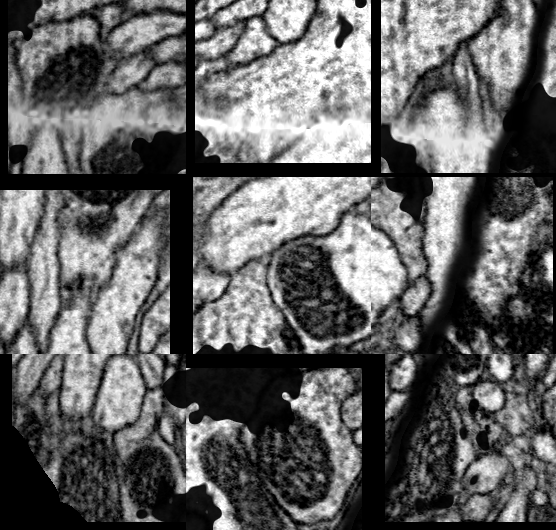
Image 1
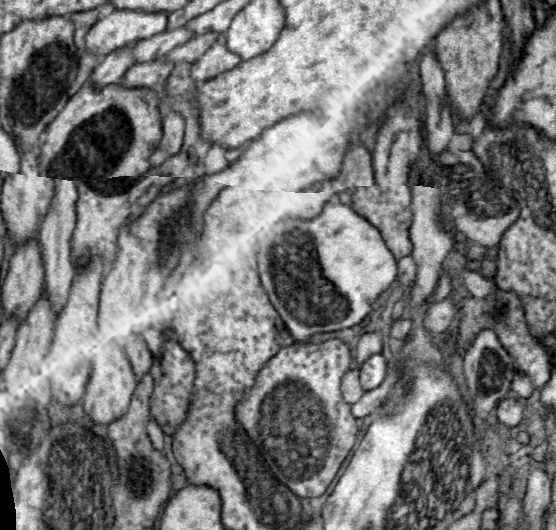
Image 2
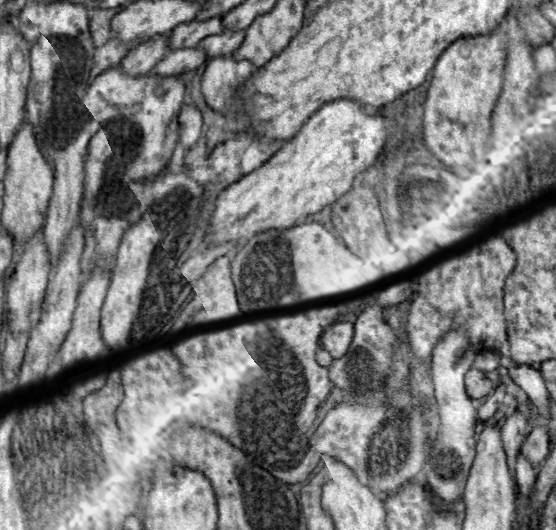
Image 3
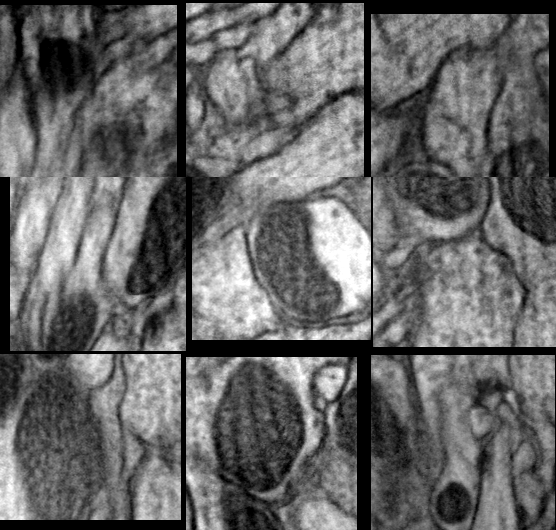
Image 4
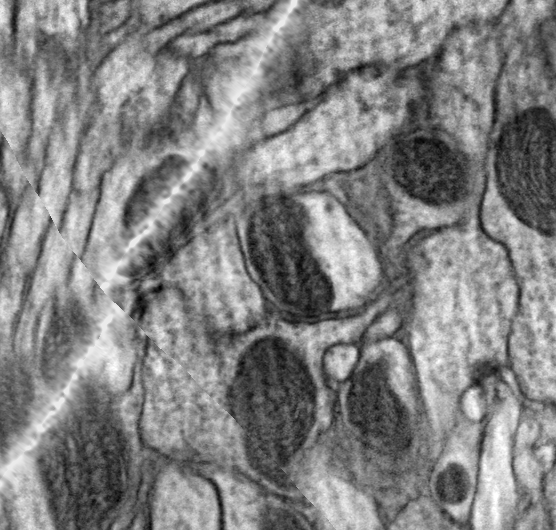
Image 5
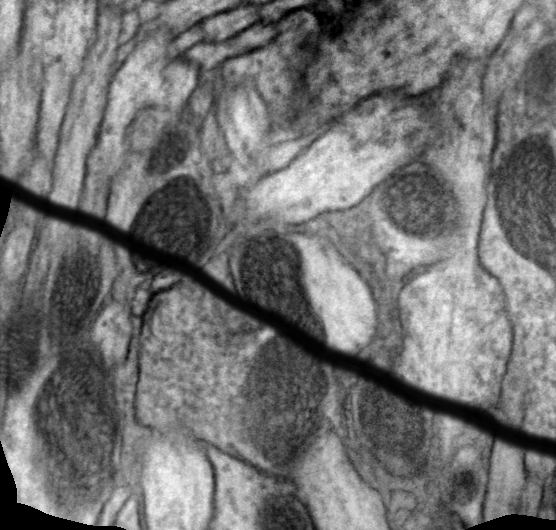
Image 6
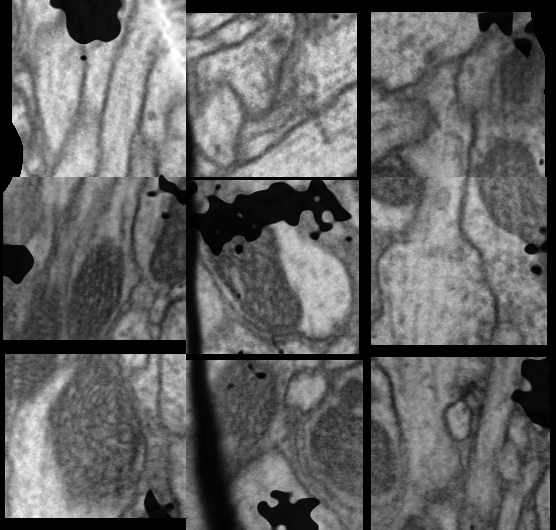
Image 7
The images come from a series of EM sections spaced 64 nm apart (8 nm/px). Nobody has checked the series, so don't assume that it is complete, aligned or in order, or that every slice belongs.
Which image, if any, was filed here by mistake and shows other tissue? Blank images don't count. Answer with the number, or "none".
none

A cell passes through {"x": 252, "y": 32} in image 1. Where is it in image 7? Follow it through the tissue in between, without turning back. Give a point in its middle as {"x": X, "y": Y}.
{"x": 218, "y": 125}

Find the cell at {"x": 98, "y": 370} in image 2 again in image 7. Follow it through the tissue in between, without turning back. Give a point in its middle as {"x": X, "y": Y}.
{"x": 132, "y": 335}

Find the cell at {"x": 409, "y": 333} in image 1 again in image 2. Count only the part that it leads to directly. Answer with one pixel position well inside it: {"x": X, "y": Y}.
{"x": 400, "y": 330}

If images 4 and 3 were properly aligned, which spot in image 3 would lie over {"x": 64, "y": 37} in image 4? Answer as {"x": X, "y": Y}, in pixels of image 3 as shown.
{"x": 60, "y": 33}

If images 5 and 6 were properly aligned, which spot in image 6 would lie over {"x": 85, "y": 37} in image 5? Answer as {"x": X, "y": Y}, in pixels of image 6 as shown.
{"x": 92, "y": 57}

